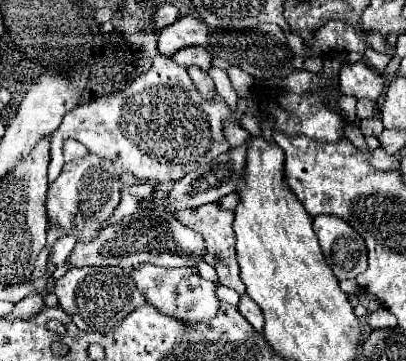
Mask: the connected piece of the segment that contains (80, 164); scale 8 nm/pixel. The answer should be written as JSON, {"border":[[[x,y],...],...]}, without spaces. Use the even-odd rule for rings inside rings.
{"border":[[[87,154],[83,158],[71,160],[63,166],[61,176],[49,186],[47,192],[47,214],[49,222],[59,224],[67,234],[75,234],[79,240],[93,240],[99,236],[101,222],[107,220],[115,206],[119,204],[121,180],[111,160],[99,158],[97,154]]]}

